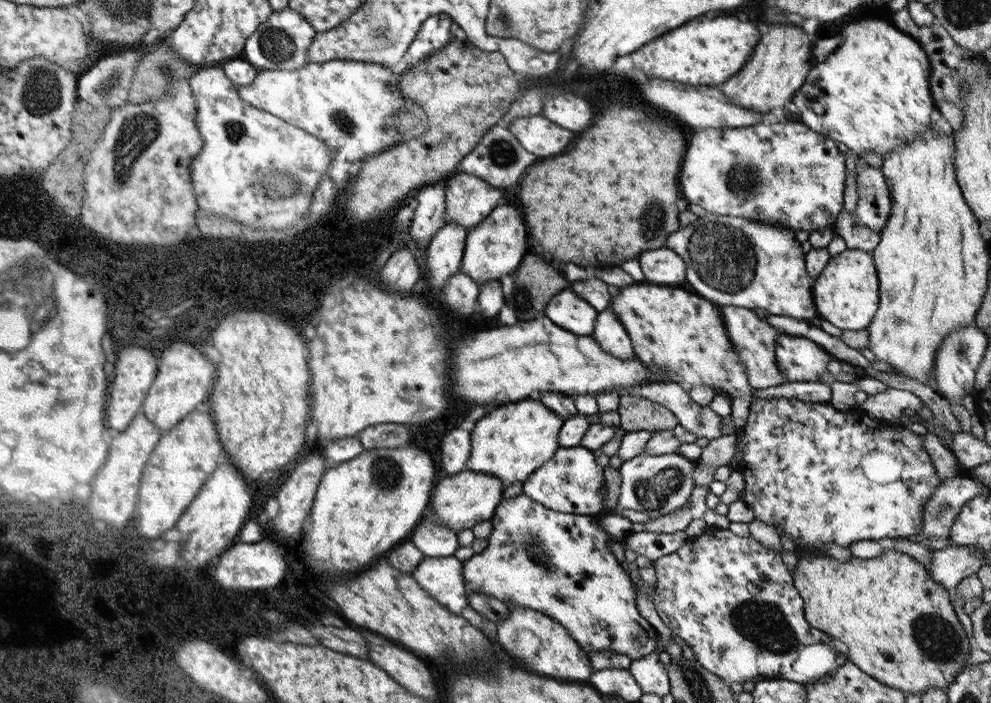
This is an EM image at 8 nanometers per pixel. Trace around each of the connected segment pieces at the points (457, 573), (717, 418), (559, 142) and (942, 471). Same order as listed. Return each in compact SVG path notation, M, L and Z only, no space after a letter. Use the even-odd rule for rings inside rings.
M454 555L424 557L414 569L413 578L422 590L451 613L461 615L469 606L463 578L463 561Z
M674 382L640 384L619 392L621 395L636 395L663 404L674 413L680 425L699 438L712 440L722 436L722 417L708 405L701 406L690 399L689 391Z
M541 115L514 119L507 128L522 143L522 146L536 156L556 156L570 140L574 140L574 132L568 132L554 122Z
M933 431L924 435L924 438L923 445L930 455L931 463L935 466L941 483L963 473L951 449L944 445Z

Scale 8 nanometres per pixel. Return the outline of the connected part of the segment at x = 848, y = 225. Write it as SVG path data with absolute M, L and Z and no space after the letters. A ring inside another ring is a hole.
M842 209L833 224L833 232L846 241L848 249L858 249L871 253L878 244L880 236L876 230L860 224L855 212Z

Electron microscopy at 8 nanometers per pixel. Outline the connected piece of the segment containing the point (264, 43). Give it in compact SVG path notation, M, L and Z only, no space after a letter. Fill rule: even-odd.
M291 8L274 11L245 42L242 58L258 70L296 70L307 64L307 50L317 32L306 19Z

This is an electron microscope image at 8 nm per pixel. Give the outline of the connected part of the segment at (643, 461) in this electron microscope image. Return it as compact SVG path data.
M680 453L649 455L639 454L623 461L619 468L621 485L618 502L614 512L619 510L638 510L654 516L674 513L687 506L695 486L696 461Z

